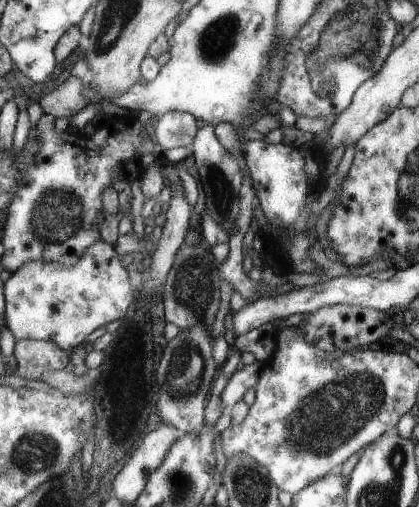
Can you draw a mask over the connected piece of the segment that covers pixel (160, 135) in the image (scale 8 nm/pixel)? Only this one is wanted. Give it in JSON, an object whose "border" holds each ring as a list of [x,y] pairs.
{"border":[[[166,111],[164,115],[158,116],[154,126],[154,138],[163,152],[177,146],[190,147],[198,127],[199,121],[191,114]]]}

